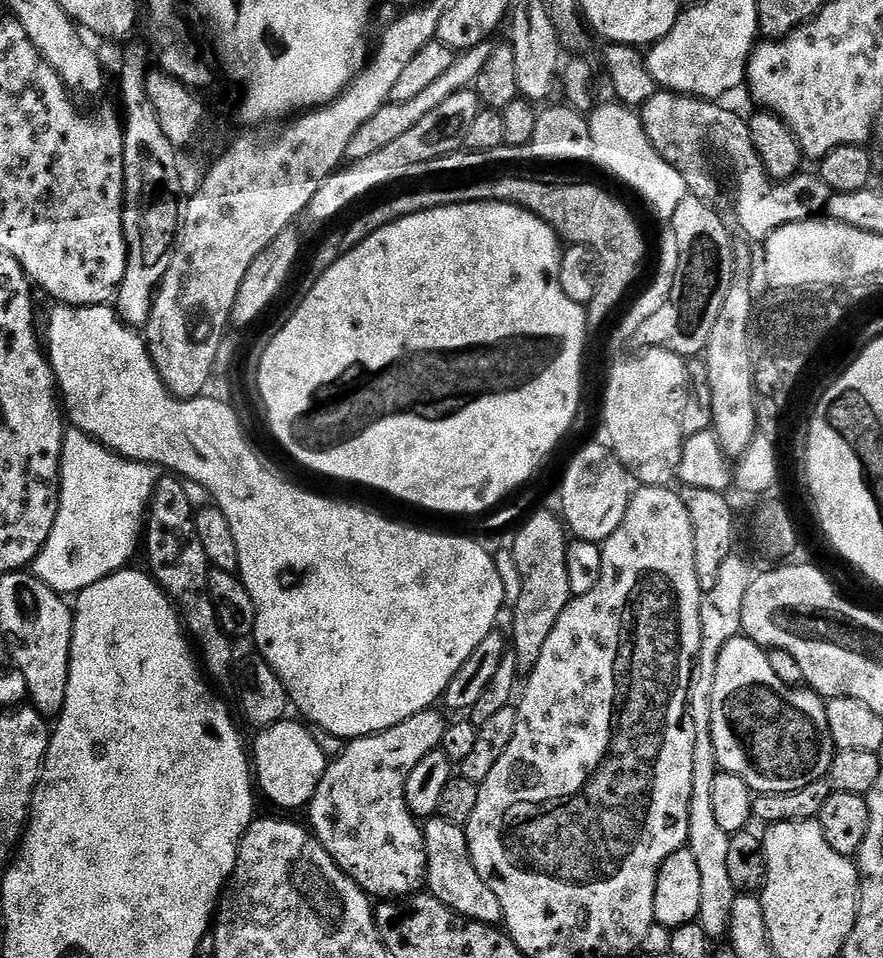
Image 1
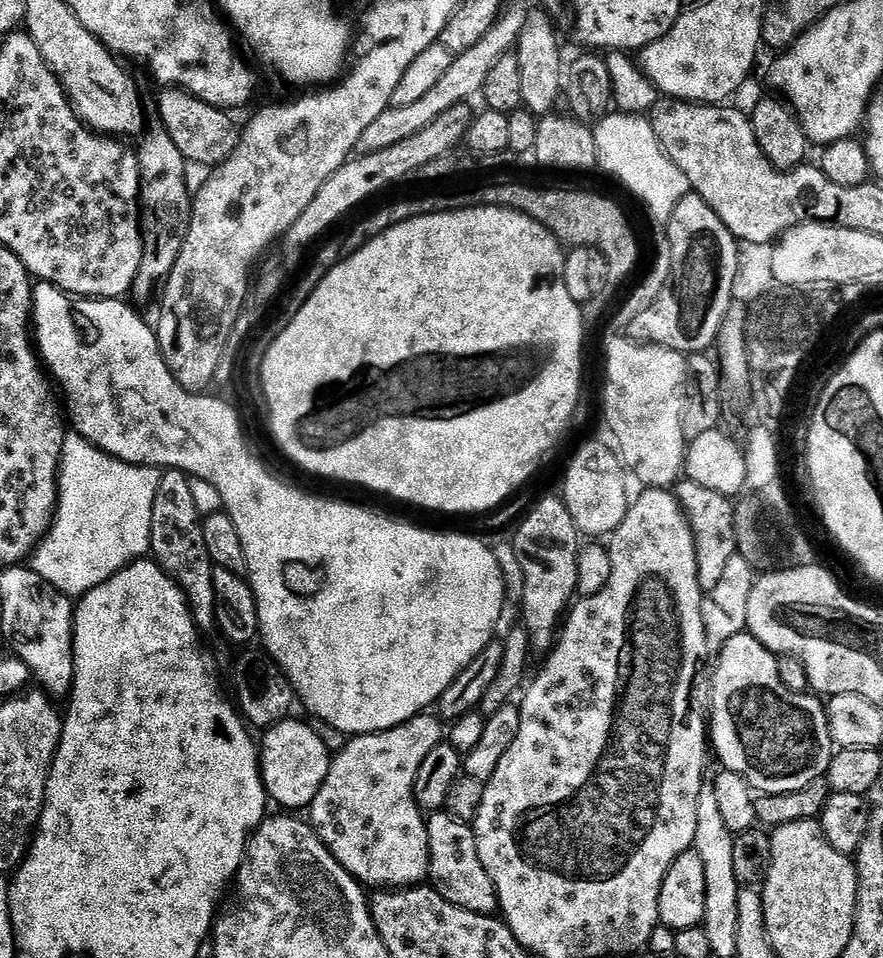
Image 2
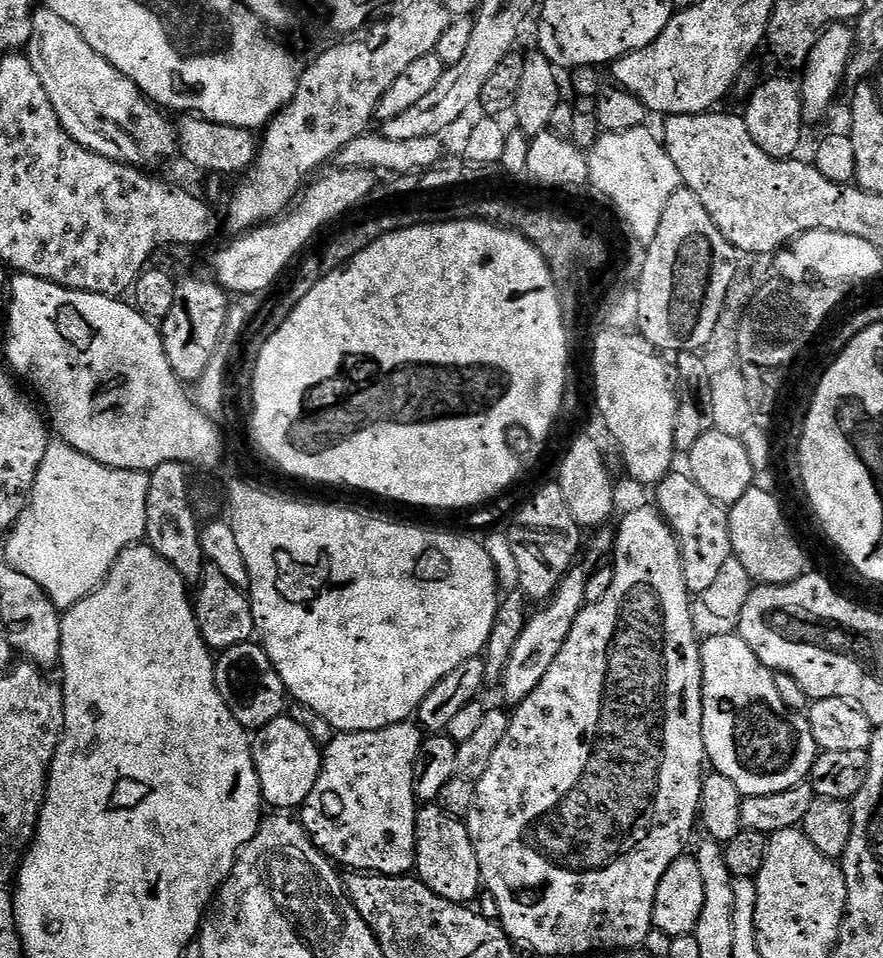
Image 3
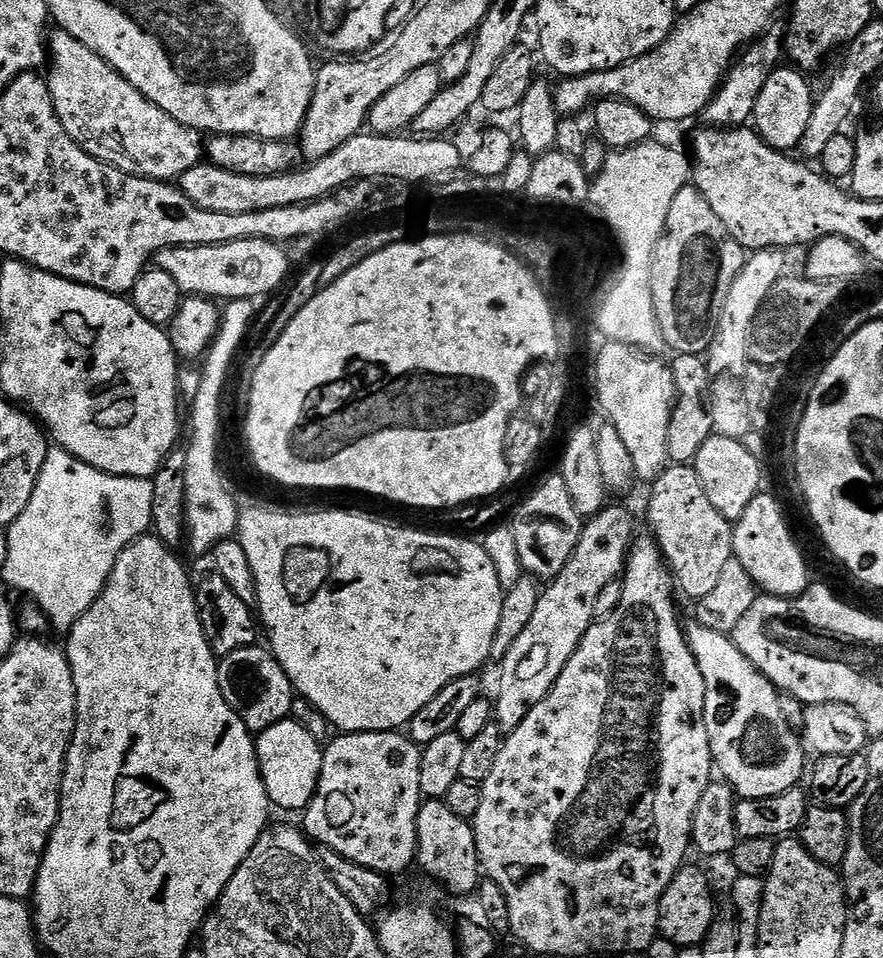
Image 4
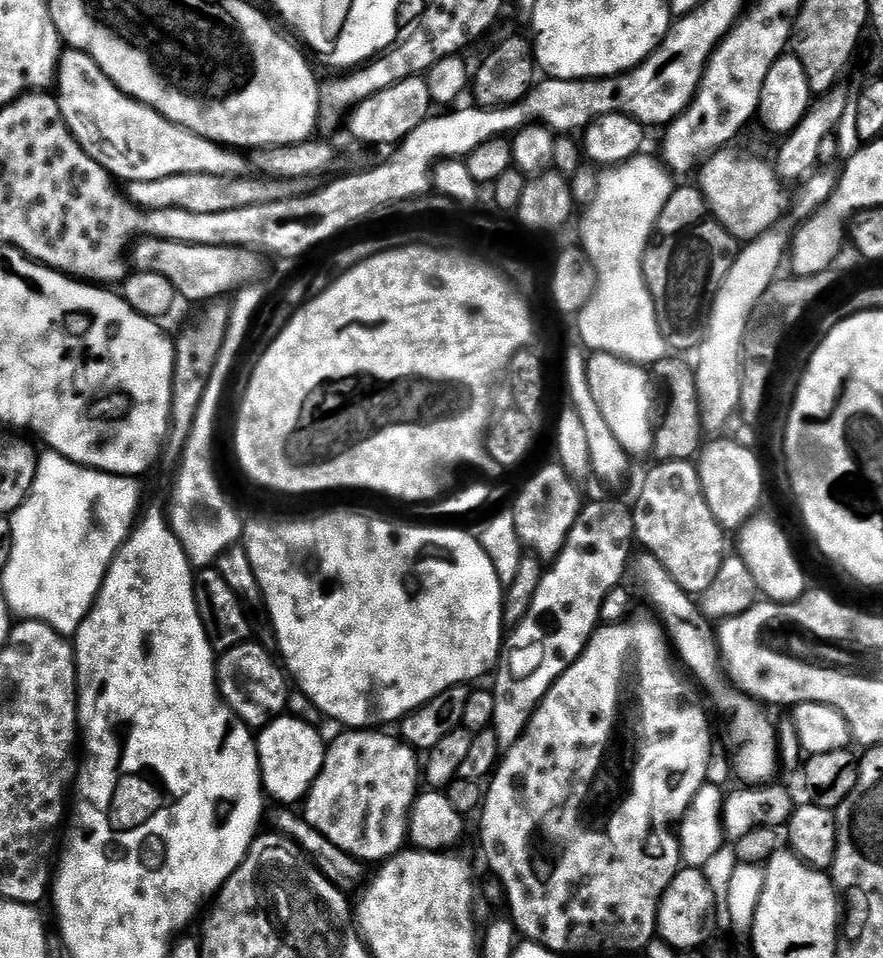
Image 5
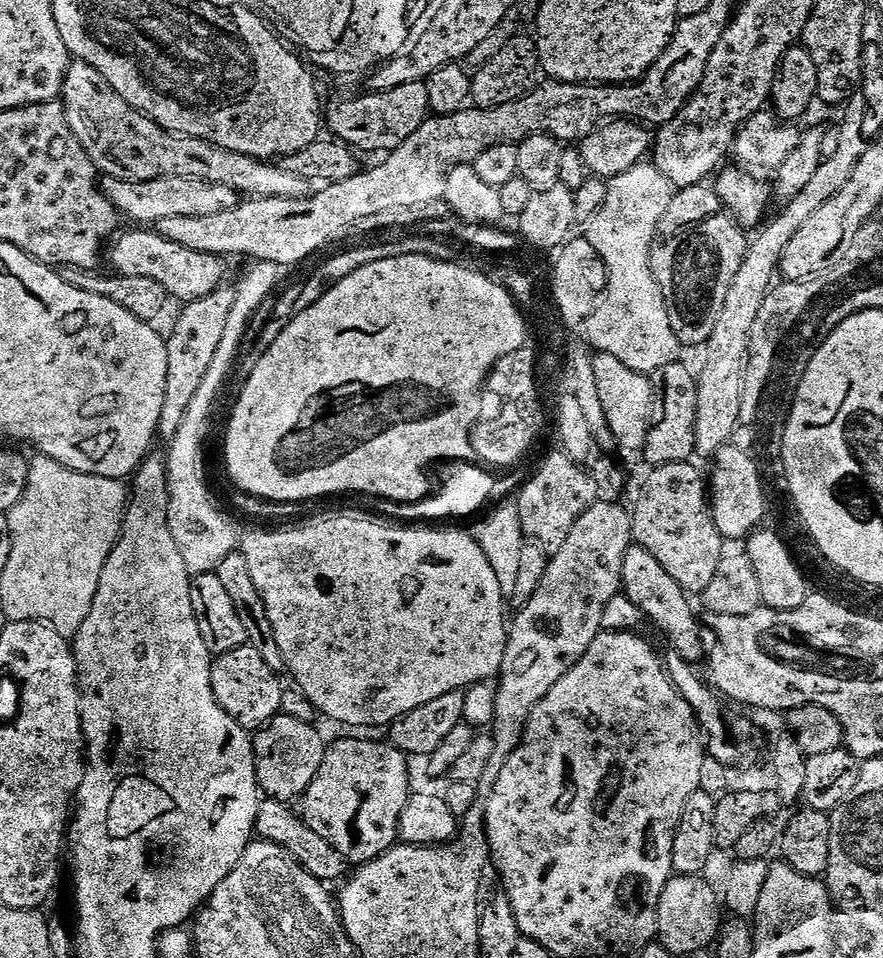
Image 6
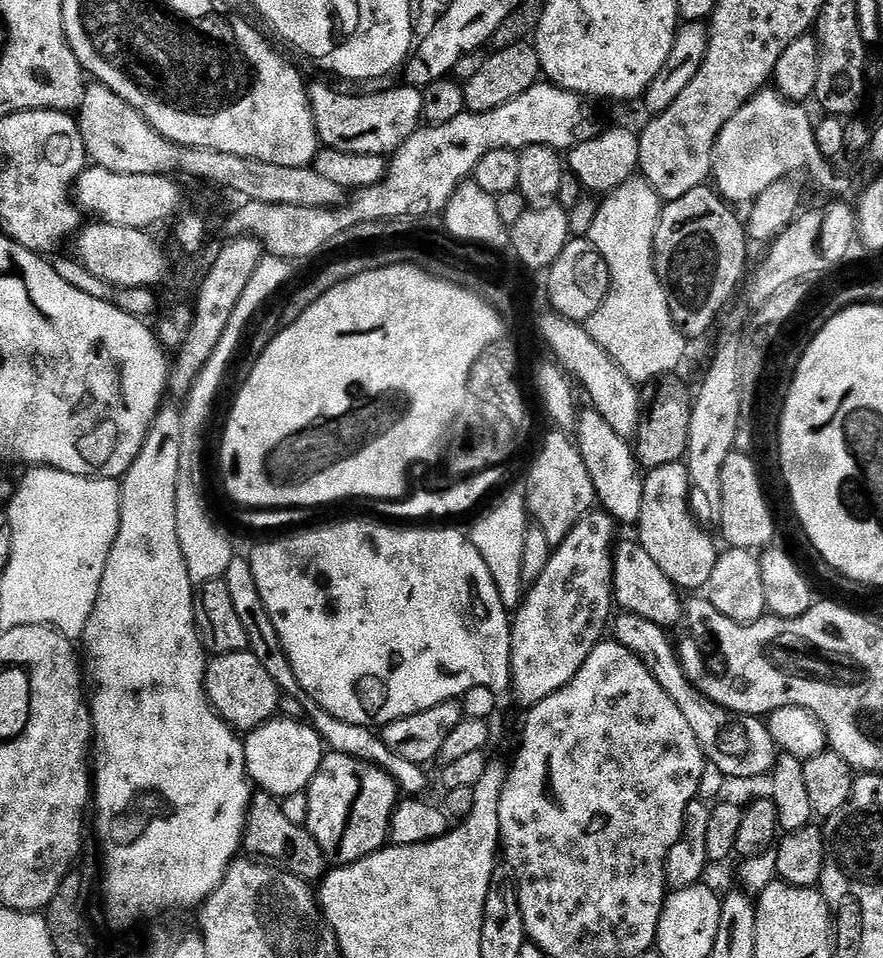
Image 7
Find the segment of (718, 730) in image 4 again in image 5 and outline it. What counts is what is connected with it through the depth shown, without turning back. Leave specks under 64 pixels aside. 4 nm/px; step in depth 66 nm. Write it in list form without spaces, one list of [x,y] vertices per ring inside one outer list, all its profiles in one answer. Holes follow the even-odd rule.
[[[645,559],[645,564],[640,568],[640,576],[648,587],[648,596],[652,604],[660,608],[658,613],[679,659],[684,659],[683,667],[693,672],[706,687],[712,691],[716,699],[716,708],[724,715],[728,723],[728,744],[732,747],[732,764],[736,767],[736,776],[748,786],[764,786],[769,783],[772,775],[778,772],[777,729],[773,721],[768,721],[765,709],[752,696],[737,690],[735,687],[727,688],[720,681],[720,668],[722,672],[722,657],[718,647],[718,640],[704,628],[699,628],[690,617],[684,616],[683,604],[690,600],[689,593],[681,592],[675,584],[671,583],[667,572],[655,560]]]

